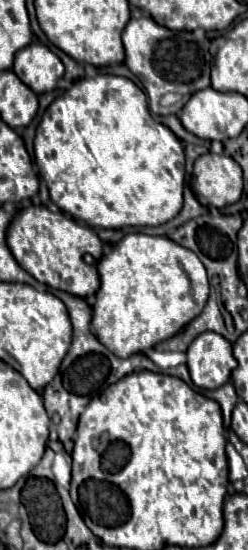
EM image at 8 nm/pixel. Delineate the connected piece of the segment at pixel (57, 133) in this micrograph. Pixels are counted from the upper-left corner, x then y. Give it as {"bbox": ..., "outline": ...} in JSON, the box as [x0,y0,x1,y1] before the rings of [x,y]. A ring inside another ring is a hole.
{"bbox":[35,74,185,228],"outline":[[[97,74],[80,78],[45,110],[35,136],[35,162],[47,182],[51,200],[69,216],[95,228],[159,226],[169,222],[183,206],[185,154],[179,138],[155,122],[141,88],[129,78]]]}

